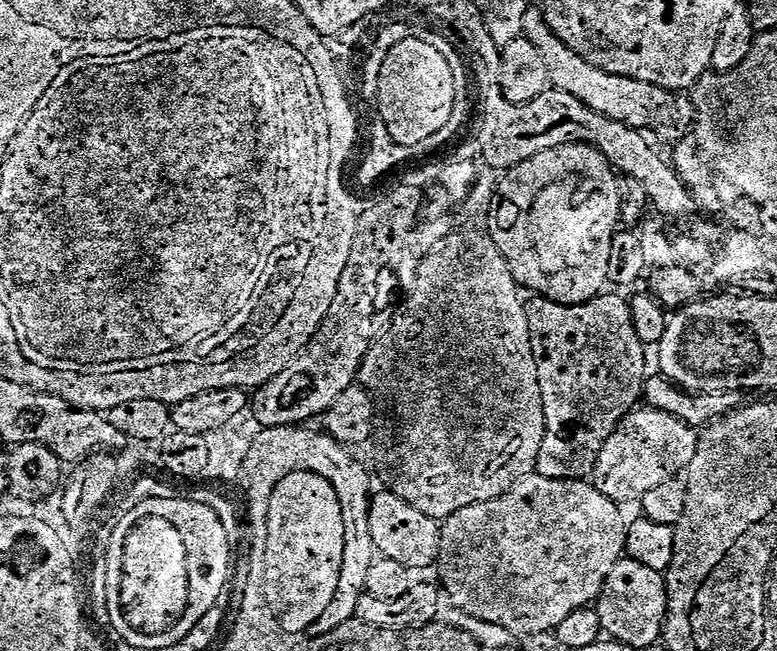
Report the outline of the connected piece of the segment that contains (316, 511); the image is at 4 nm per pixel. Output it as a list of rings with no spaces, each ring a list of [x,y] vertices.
[[[289,472],[277,485],[268,509],[268,538],[266,552],[272,555],[270,575],[277,585],[278,599],[287,607],[281,613],[281,624],[286,630],[307,633],[326,608],[335,601],[342,574],[343,551],[346,550],[346,526],[343,522],[343,504],[337,485],[318,474]]]

